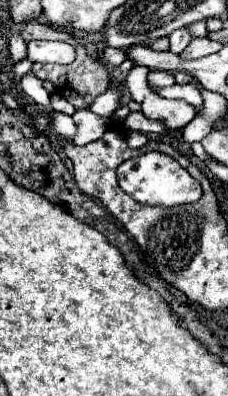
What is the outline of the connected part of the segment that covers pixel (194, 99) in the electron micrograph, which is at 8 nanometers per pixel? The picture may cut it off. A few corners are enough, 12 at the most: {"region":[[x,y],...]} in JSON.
{"region":[[174,84],[170,88],[152,88],[162,98],[182,98],[194,106],[202,108],[196,84]]}

